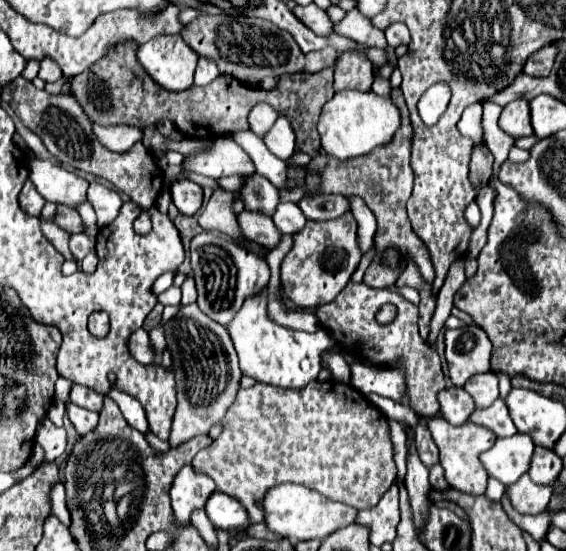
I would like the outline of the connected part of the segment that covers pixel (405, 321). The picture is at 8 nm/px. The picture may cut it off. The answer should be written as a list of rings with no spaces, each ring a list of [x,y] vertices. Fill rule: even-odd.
[[[364,281],[348,285],[340,291],[340,297],[328,305],[320,305],[314,309],[318,323],[334,337],[336,347],[344,353],[352,353],[352,357],[360,363],[370,363],[374,367],[390,367],[390,369],[404,369],[406,375],[406,397],[414,413],[430,417],[438,413],[436,393],[444,389],[444,373],[440,367],[440,359],[434,345],[428,345],[418,333],[418,307],[406,301],[402,295],[390,289],[374,289],[368,287]],[[384,303],[394,303],[400,307],[396,319],[388,325],[378,325],[374,313]]]

